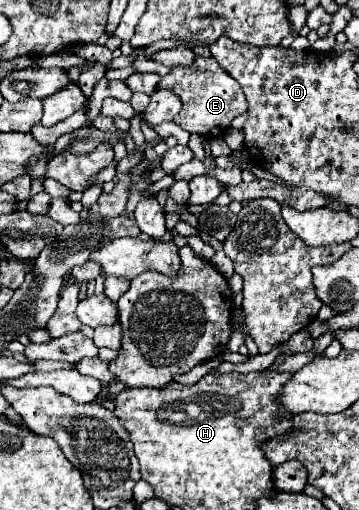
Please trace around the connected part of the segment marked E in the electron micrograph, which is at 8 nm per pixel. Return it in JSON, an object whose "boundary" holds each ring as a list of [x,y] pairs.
{"boundary":[[[195,57],[195,61],[187,67],[173,67],[161,77],[157,89],[169,89],[181,99],[183,109],[177,113],[175,123],[185,131],[203,137],[221,137],[237,115],[247,113],[247,99],[241,85],[225,73],[221,65],[217,65],[215,57]]]}

